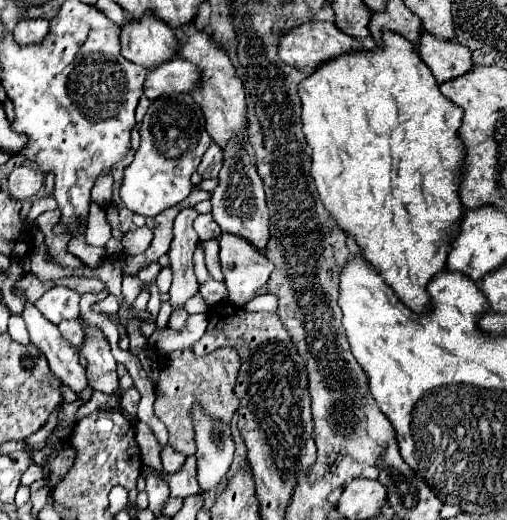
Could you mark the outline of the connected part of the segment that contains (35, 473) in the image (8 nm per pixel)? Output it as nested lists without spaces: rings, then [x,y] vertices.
[[[31,464],[31,466],[25,470],[25,474],[23,474],[23,478],[21,478],[21,484],[31,486],[31,484],[33,484],[35,480],[39,480],[39,478],[43,478],[43,468],[37,466],[37,464]]]

